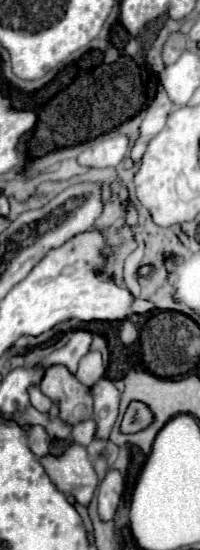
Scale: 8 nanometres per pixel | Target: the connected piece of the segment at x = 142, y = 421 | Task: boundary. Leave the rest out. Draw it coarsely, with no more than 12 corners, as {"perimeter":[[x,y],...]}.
{"perimeter":[[132,402],[122,420],[122,432],[144,430],[152,422],[142,402]]}

